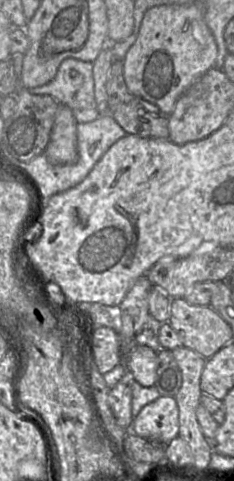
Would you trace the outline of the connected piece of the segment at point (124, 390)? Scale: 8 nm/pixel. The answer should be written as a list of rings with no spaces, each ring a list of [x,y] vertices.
[[[126,367],[122,380],[111,388],[108,394],[108,405],[117,424],[126,430],[130,430],[134,418],[132,415],[132,385],[135,382],[132,373]]]

